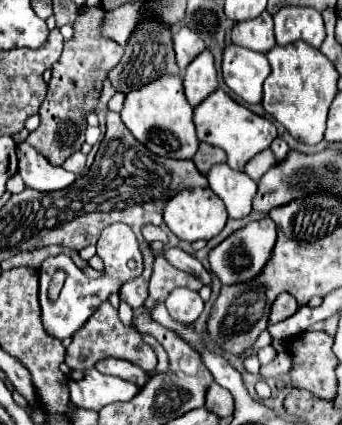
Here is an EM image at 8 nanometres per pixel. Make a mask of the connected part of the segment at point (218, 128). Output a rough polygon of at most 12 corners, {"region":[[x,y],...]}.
{"region":[[223,90],[193,114],[201,142],[243,166],[269,148],[277,128]]}

